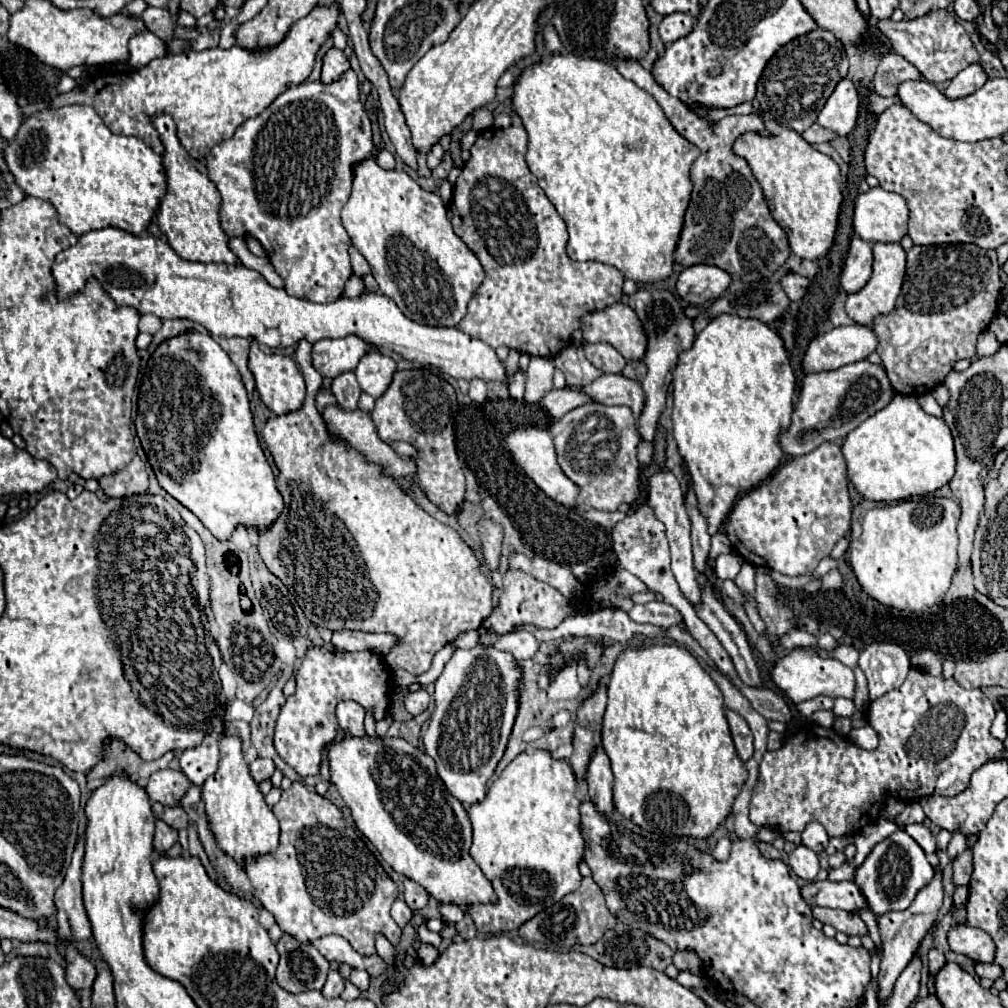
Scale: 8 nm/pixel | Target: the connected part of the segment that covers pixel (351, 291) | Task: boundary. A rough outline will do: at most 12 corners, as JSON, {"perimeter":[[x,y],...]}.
{"perimeter":[[351,275],[345,285],[345,297],[359,297],[365,291],[363,279]]}

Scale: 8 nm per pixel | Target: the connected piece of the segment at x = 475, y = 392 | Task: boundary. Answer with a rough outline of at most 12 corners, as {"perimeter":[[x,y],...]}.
{"perimeter":[[481,379],[469,383],[469,397],[475,403],[487,399],[487,383]]}

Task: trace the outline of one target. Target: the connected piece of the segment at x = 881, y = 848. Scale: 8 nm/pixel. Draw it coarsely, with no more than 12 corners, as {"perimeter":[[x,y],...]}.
{"perimeter":[[903,829],[853,881],[875,915],[907,909],[933,867]]}

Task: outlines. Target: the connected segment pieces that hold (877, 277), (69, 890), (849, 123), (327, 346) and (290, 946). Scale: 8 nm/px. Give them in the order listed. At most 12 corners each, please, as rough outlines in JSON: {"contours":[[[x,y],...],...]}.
{"contours":[[[875,243],[871,279],[845,303],[871,325],[891,313],[905,277],[901,243]],[[79,837],[55,891],[59,933],[91,937],[81,895],[85,843]],[[843,79],[817,123],[845,137],[855,129],[859,93]],[[355,335],[321,339],[311,363],[321,377],[355,371],[367,343]],[[283,935],[277,981],[285,991],[323,987],[329,961]]]}

